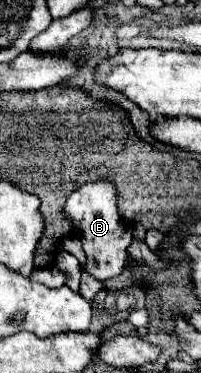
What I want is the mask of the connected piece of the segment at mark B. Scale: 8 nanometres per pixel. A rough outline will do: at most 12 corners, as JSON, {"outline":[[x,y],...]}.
{"outline":[[109,179],[77,187],[63,205],[83,243],[83,271],[125,269],[133,227]]}

